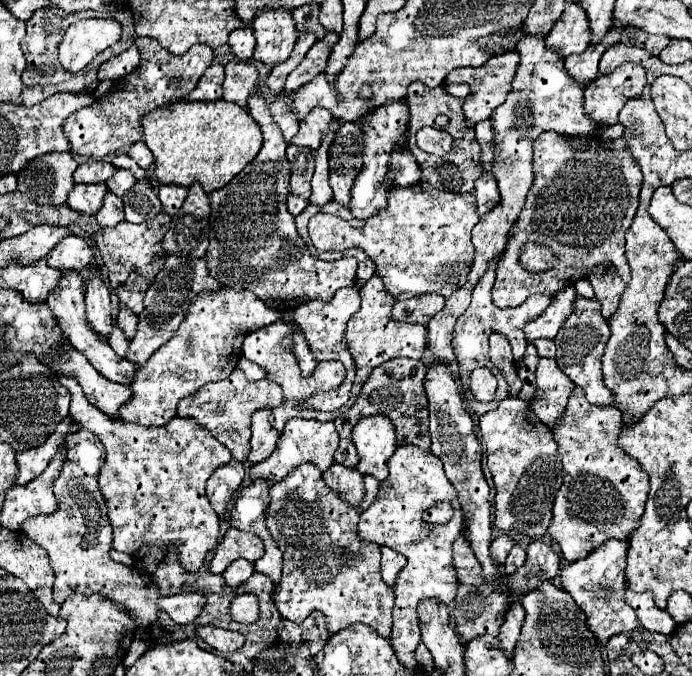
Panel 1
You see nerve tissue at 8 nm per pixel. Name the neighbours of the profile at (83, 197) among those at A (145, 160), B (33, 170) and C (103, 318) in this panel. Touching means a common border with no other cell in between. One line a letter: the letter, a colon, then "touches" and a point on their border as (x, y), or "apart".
A: apart
B: touches (68, 193)
C: apart

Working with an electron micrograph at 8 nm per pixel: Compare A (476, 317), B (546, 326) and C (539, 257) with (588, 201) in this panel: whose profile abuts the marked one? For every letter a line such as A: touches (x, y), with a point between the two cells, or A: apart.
A: touches (515, 306)
B: touches (562, 289)
C: touches (543, 245)

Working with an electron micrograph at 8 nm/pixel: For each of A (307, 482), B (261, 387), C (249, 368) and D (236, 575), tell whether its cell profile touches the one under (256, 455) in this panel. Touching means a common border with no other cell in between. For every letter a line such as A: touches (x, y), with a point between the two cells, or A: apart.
A: apart
B: touches (251, 430)
C: apart
D: apart

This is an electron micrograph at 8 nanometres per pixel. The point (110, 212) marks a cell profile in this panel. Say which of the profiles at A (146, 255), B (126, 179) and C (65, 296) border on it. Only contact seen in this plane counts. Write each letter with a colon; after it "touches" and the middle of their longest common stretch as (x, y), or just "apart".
A: touches (113, 226)
B: touches (114, 194)
C: apart

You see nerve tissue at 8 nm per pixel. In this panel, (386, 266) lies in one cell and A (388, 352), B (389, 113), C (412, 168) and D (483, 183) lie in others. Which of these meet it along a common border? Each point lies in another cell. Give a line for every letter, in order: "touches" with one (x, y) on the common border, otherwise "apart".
A: touches (384, 287)
B: touches (386, 205)
C: touches (406, 186)
D: touches (475, 204)

